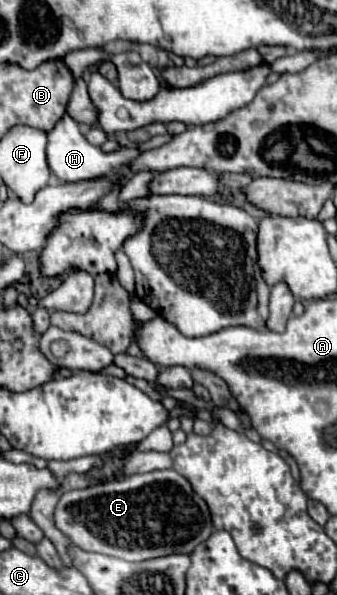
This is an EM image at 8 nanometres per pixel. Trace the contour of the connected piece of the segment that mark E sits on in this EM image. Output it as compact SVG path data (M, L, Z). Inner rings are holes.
M174 469L150 471L118 481L104 481L86 489L66 491L56 505L54 521L76 547L126 561L188 555L212 533L206 503Z

